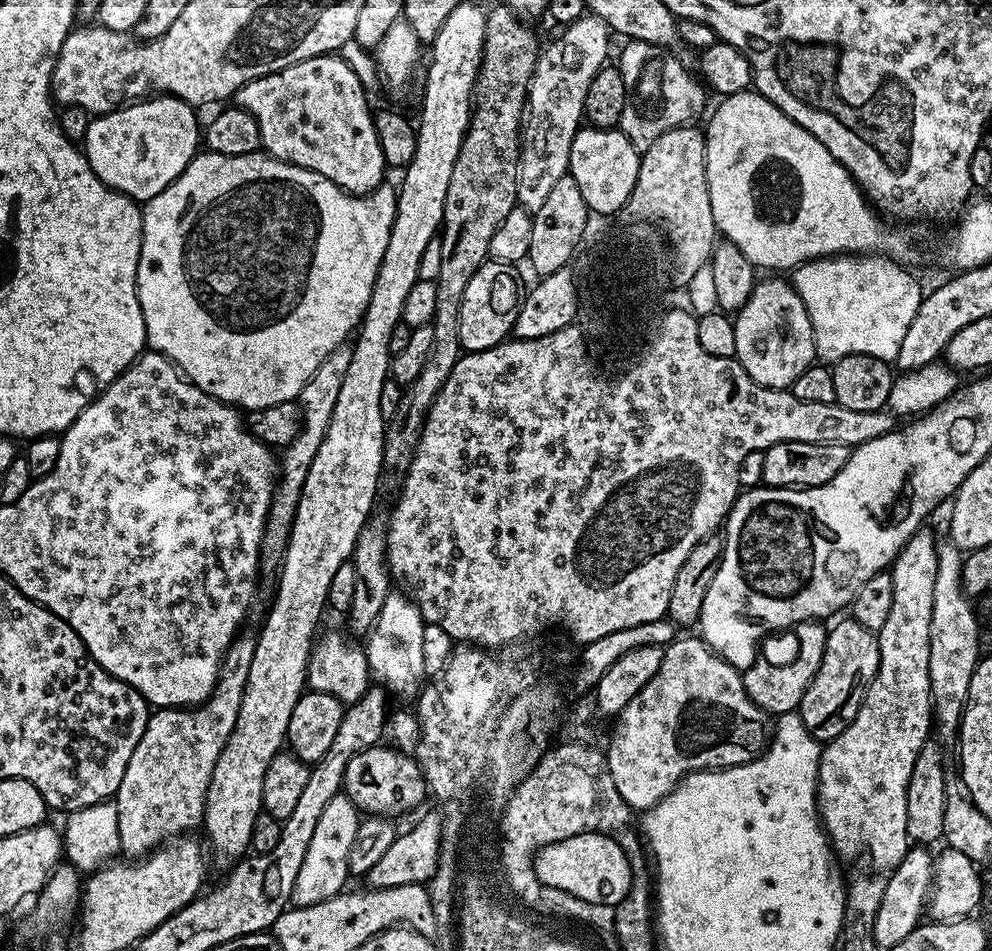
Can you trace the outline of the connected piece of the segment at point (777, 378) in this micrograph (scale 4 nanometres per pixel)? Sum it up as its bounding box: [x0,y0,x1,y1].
[734,279,817,389]

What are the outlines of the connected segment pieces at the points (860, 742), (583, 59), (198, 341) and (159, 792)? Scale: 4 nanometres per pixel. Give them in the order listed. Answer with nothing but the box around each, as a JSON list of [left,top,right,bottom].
[[816,530,938,870],[516,14,610,210],[136,150,398,410],[114,635,256,858]]

